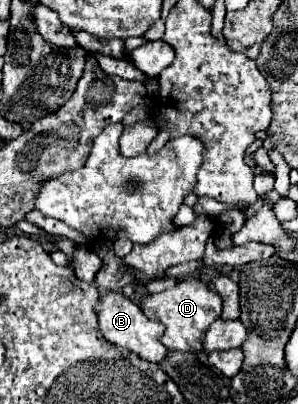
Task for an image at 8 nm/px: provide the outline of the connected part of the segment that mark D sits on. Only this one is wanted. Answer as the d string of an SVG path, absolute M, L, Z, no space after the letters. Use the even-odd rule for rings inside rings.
M188 276L188 278L180 280L174 288L168 288L156 296L154 294L142 296L140 308L150 320L158 320L160 324L164 324L166 330L164 330L160 342L168 350L180 350L180 352L194 352L196 354L196 352L202 352L202 336L204 336L206 328L214 320L220 318L222 300L204 282Z

